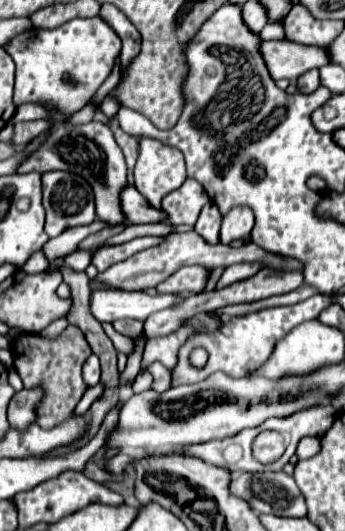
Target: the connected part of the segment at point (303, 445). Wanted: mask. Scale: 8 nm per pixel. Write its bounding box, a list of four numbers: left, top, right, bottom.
[296,437,318,459]

